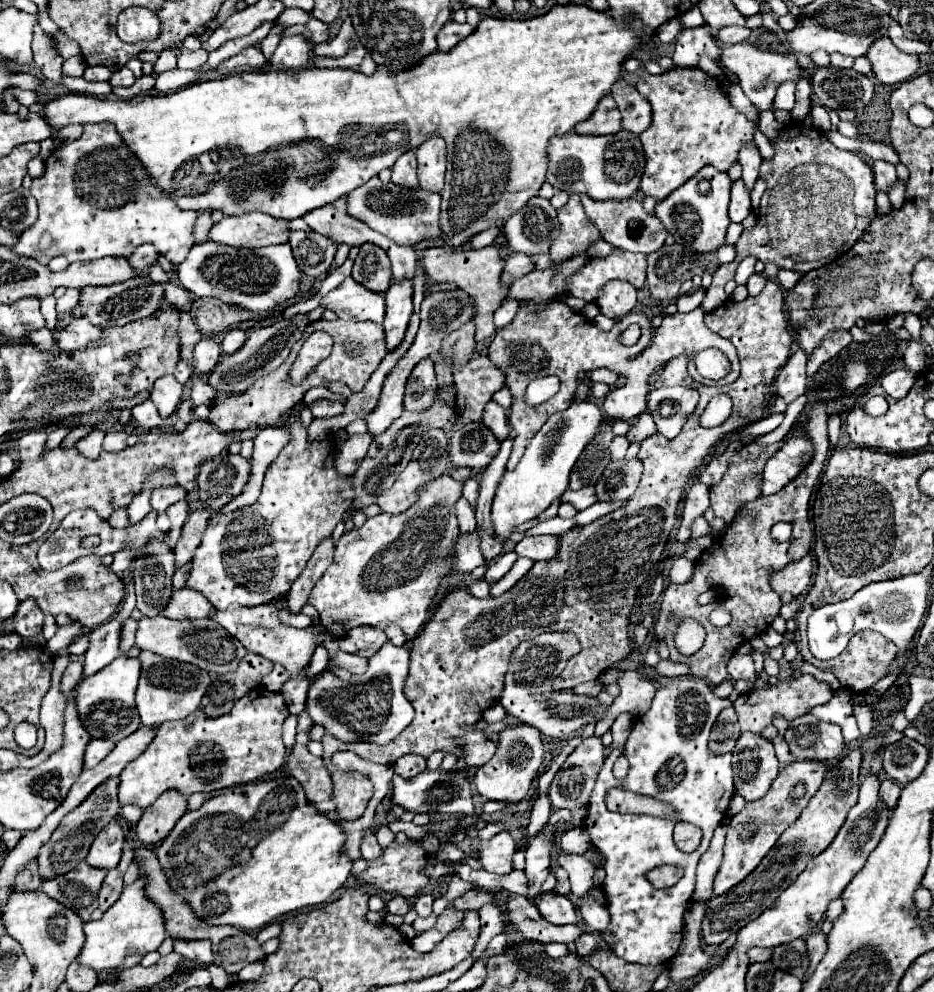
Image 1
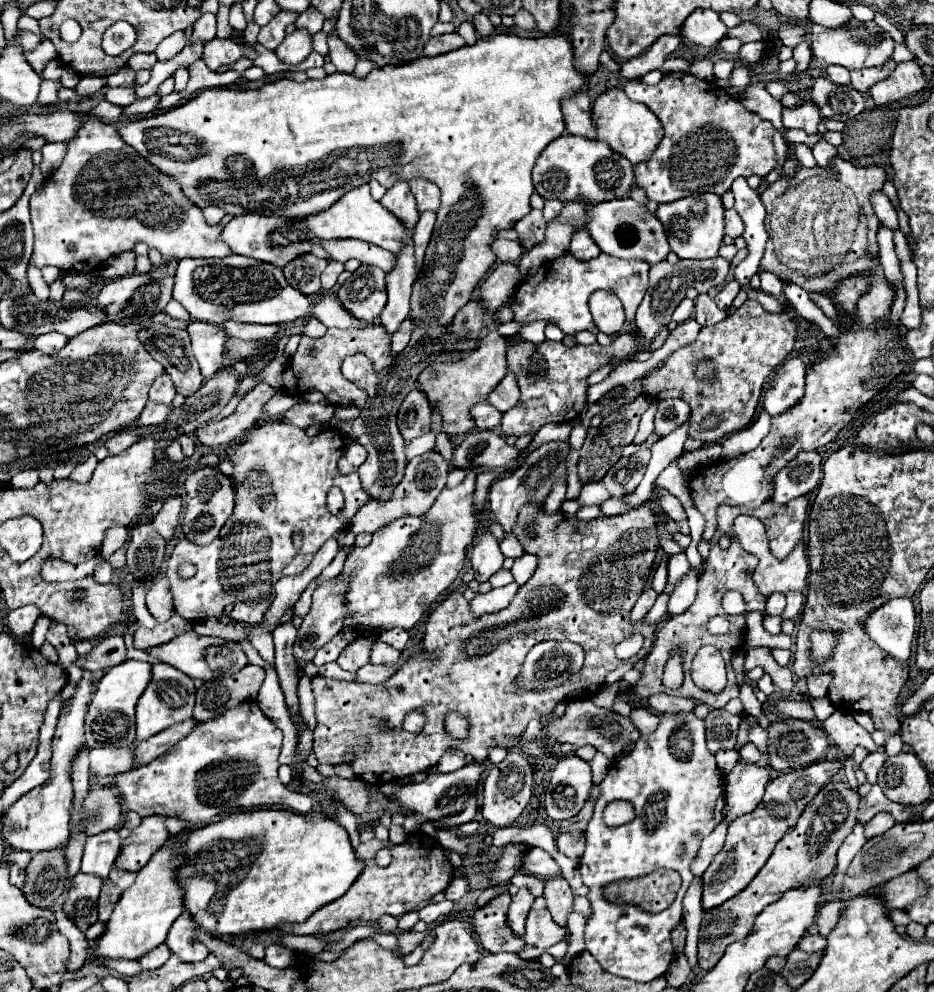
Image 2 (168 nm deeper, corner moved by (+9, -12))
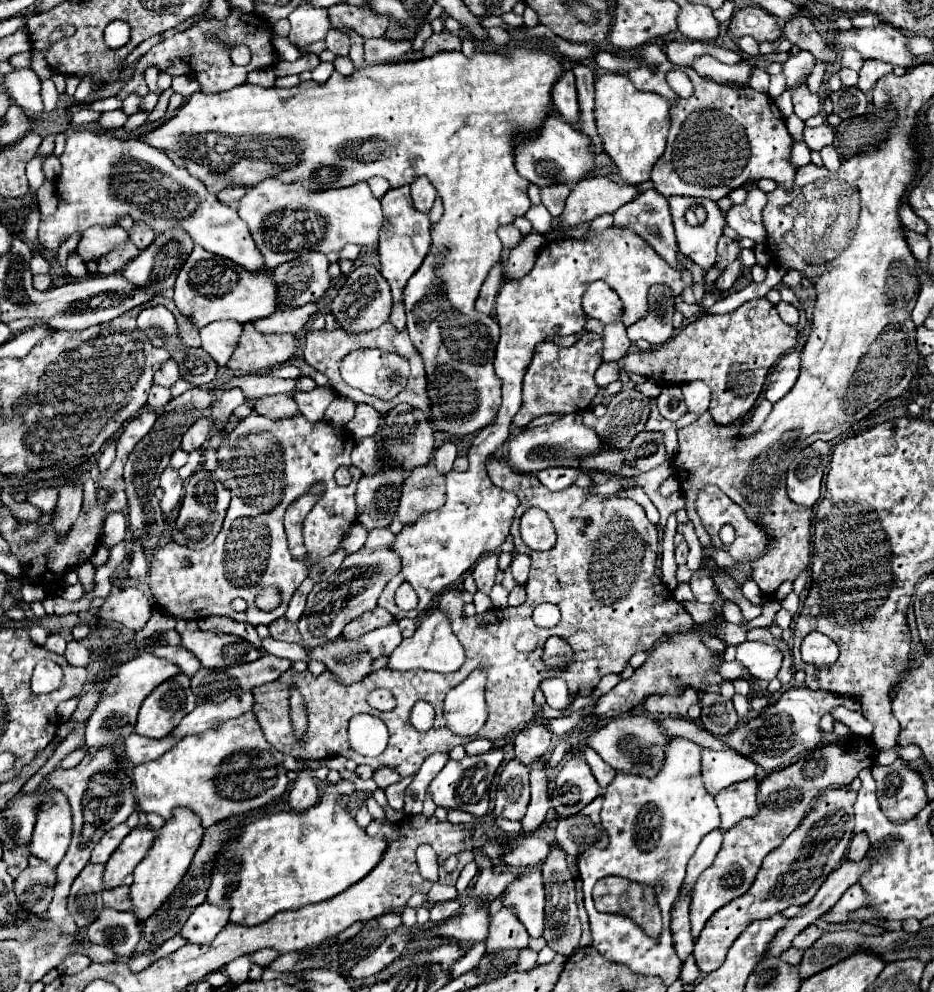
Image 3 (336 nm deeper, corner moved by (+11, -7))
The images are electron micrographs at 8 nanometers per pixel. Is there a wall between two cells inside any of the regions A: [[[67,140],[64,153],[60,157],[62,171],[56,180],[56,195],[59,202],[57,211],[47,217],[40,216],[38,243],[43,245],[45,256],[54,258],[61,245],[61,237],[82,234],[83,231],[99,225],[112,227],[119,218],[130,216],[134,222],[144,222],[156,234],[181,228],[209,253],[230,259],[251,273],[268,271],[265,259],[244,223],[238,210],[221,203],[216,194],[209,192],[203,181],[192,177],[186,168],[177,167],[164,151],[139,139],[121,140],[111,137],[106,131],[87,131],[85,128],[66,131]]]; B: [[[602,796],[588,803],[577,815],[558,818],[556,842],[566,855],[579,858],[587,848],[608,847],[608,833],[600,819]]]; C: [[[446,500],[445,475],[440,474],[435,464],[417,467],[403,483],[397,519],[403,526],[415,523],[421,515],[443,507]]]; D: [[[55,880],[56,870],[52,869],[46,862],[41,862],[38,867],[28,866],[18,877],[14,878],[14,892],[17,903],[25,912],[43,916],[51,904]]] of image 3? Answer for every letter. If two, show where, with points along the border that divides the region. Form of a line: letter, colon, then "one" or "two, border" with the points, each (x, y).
A: one
B: one
C: one
D: one

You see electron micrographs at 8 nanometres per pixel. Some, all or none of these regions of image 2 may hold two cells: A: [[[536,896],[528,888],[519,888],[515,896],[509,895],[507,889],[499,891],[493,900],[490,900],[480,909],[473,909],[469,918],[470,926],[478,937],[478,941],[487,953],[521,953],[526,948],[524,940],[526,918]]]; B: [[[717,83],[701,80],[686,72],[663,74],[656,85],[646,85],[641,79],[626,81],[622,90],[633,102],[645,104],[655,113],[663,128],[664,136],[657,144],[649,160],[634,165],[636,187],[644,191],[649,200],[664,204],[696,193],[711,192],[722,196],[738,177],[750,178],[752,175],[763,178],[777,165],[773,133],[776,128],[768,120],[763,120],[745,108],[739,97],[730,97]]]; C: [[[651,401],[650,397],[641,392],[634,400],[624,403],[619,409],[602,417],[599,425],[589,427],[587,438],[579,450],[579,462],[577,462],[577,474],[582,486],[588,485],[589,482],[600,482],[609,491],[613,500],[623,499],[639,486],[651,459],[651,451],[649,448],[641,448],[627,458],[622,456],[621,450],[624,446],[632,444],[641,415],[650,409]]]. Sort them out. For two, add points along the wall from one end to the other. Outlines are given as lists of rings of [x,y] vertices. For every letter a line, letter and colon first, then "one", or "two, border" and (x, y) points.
A: two, border (512, 897), (507, 911), (508, 926), (516, 935), (523, 937)
B: one
C: two, border (622, 456), (617, 459), (600, 481)

